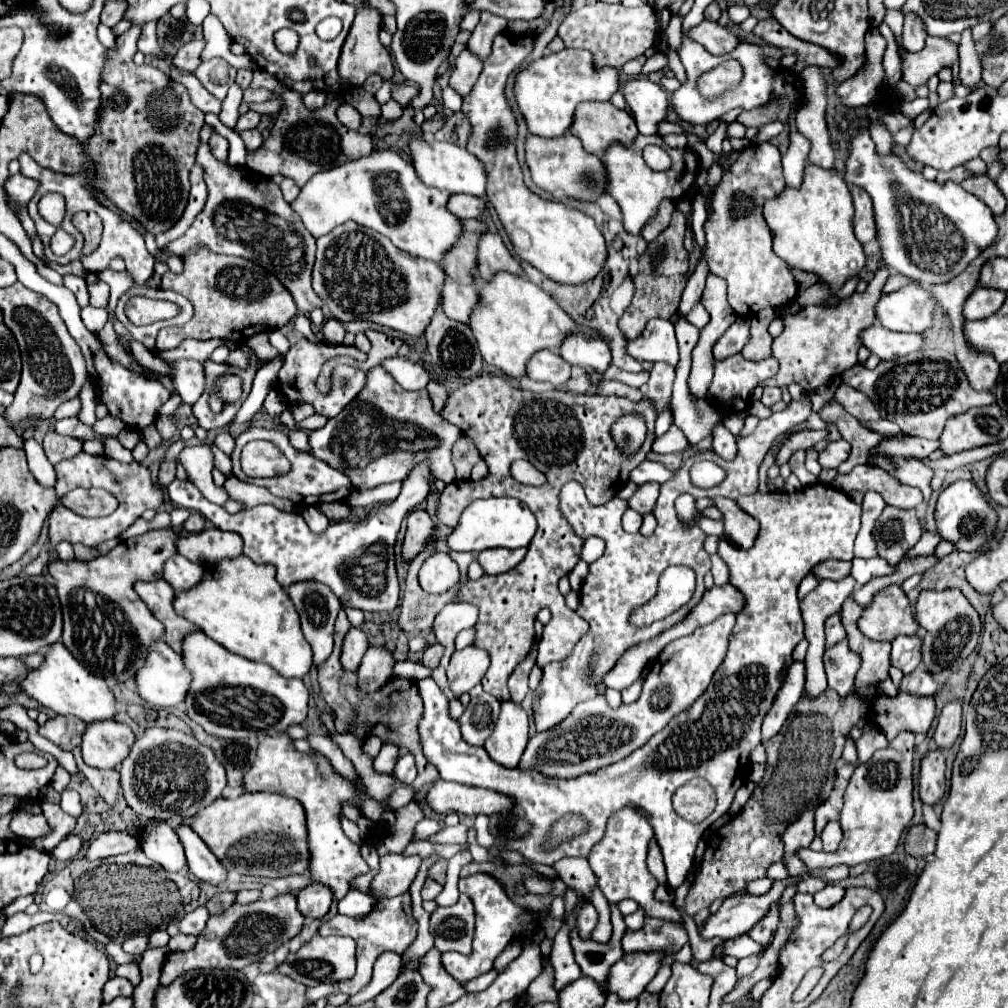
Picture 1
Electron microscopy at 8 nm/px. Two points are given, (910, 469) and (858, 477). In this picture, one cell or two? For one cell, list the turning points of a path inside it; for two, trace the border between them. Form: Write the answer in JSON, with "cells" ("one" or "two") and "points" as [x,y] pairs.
{"cells":"two","points":[[868,463],[887,469],[887,472],[896,476],[899,482],[916,486],[919,490],[922,490],[923,506]]}

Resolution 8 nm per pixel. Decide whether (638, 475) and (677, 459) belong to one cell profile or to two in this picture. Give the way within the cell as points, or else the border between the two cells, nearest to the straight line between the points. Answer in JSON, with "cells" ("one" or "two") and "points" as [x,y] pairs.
{"cells":"two","points":[[646,459],[653,462],[660,462],[663,466],[665,466],[667,470],[673,471],[674,473]]}

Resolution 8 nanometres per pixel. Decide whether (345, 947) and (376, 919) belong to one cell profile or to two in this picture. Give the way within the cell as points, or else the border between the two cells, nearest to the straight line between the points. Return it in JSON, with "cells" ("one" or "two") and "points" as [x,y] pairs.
{"cells":"two","points":[[318,933],[324,937],[332,935],[350,936],[356,942],[355,975],[351,979],[339,982],[337,986]]}

